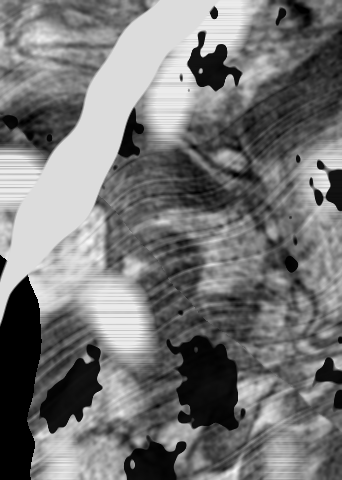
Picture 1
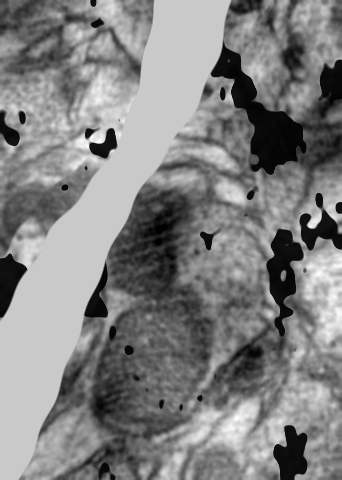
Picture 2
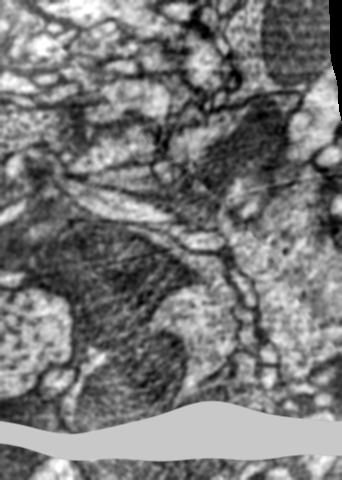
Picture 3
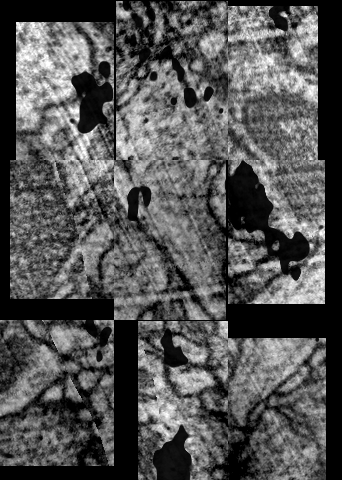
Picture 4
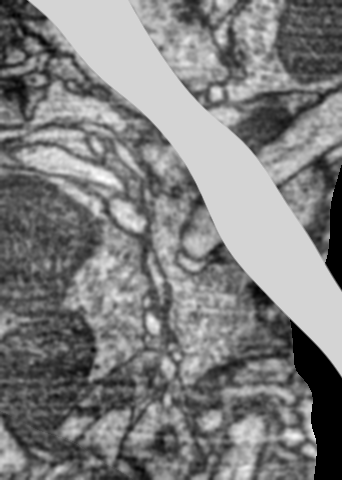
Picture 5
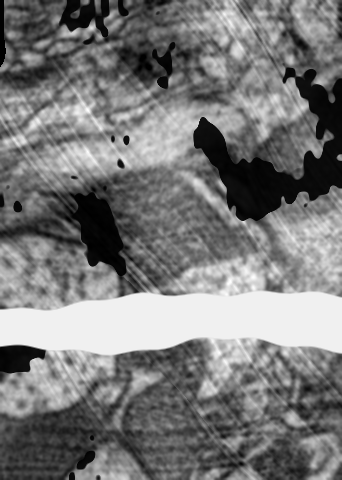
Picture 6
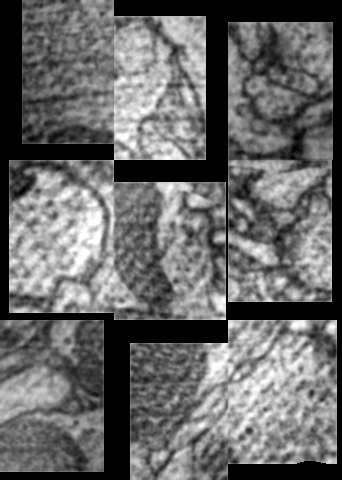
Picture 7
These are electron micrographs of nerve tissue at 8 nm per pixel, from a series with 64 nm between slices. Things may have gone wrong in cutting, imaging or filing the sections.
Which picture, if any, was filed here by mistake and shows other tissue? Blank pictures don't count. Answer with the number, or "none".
none

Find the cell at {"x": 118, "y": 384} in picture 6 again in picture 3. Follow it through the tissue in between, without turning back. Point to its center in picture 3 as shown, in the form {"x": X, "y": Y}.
{"x": 58, "y": 381}

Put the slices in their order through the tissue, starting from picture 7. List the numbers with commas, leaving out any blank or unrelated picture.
7, 4, 2, 5, 3, 1, 6

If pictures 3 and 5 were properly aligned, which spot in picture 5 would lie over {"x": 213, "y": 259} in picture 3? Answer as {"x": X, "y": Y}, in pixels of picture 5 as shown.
{"x": 138, "y": 241}

